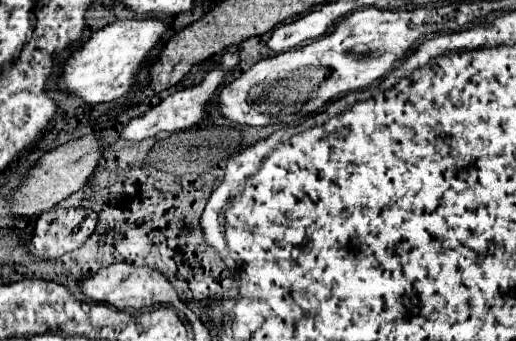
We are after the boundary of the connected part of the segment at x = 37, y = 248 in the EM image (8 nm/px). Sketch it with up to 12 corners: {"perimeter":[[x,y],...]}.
{"perimeter":[[49,210],[27,242],[41,260],[61,258],[93,234],[97,214]]}

